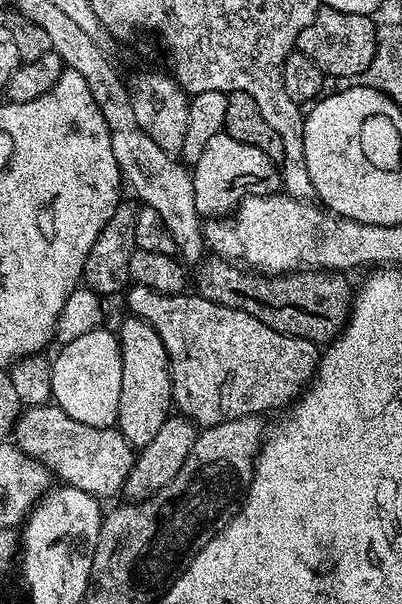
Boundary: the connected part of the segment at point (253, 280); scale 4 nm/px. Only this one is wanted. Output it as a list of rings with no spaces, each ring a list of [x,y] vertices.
[[[205,260],[199,266],[199,296],[219,305],[246,311],[254,315],[254,319],[262,319],[266,327],[274,327],[274,331],[282,331],[291,337],[310,339],[317,343],[331,343],[344,332],[348,314],[352,312],[354,289],[353,286],[348,286],[348,281],[344,278],[347,276],[343,272],[301,271],[269,277],[241,271],[231,261],[211,260]]]

